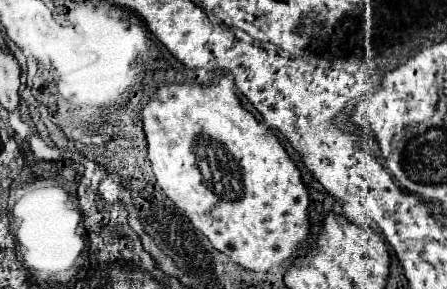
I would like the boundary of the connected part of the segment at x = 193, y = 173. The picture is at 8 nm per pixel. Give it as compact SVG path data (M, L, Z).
M223 79L221 83L211 85L185 83L159 87L153 99L143 105L141 121L157 185L211 241L211 245L225 253L233 263L255 273L265 273L283 265L307 243L311 233L309 193L301 181L301 171L271 129L243 109L231 81Z

